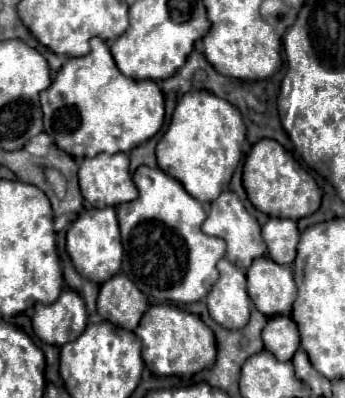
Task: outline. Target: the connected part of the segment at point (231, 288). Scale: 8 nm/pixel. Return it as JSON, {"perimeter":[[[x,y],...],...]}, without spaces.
{"perimeter":[[[227,258],[217,262],[219,280],[207,294],[207,308],[211,318],[231,330],[243,328],[249,322],[251,300],[247,296],[245,272],[241,272]]]}

